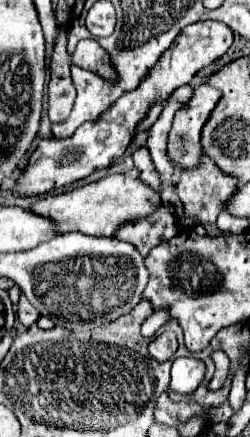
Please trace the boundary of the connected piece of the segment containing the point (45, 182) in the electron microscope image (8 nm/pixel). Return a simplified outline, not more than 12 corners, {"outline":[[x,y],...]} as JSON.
{"outline":[[222,21],[182,29],[134,93],[66,141],[44,139],[16,181],[48,193],[110,167],[152,103],[234,41]]}

